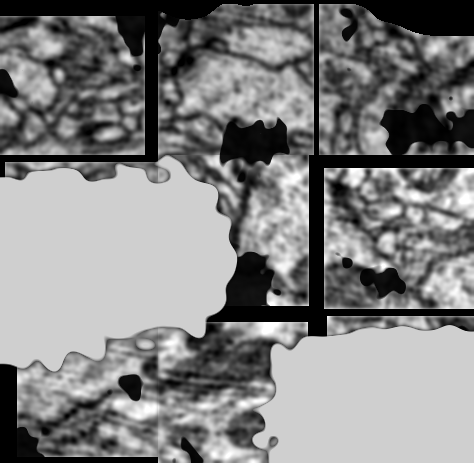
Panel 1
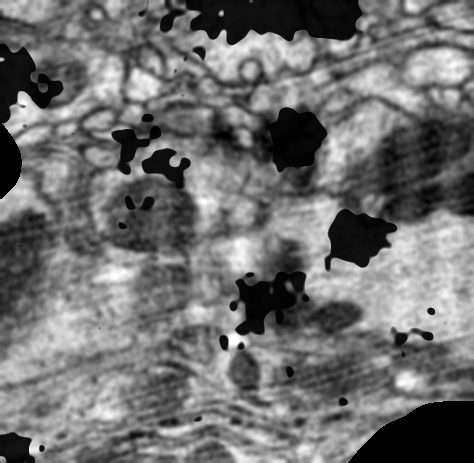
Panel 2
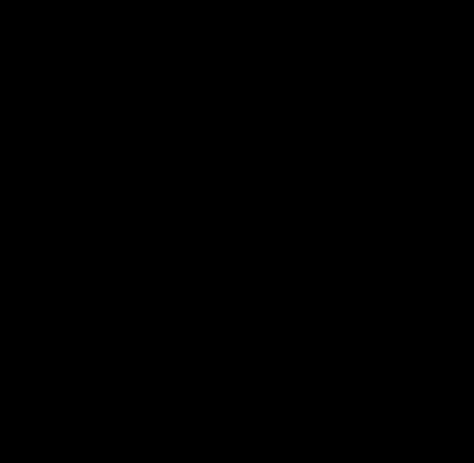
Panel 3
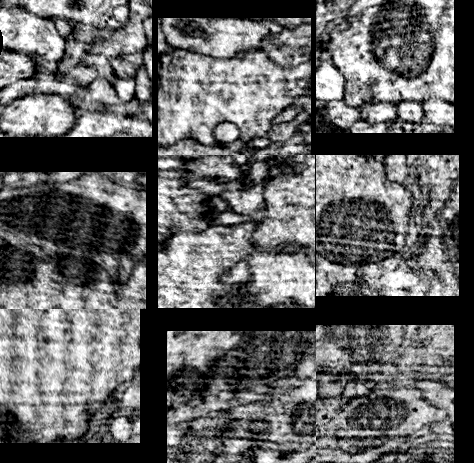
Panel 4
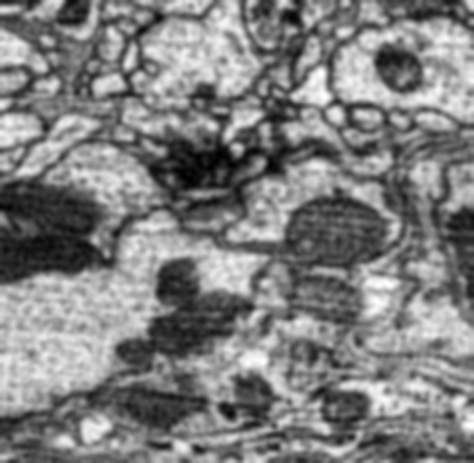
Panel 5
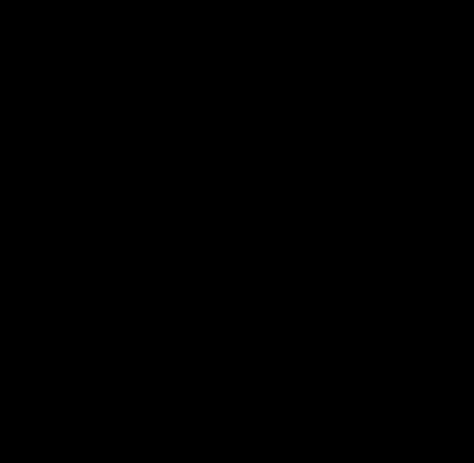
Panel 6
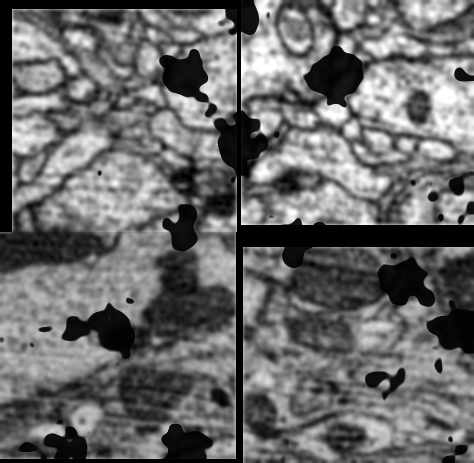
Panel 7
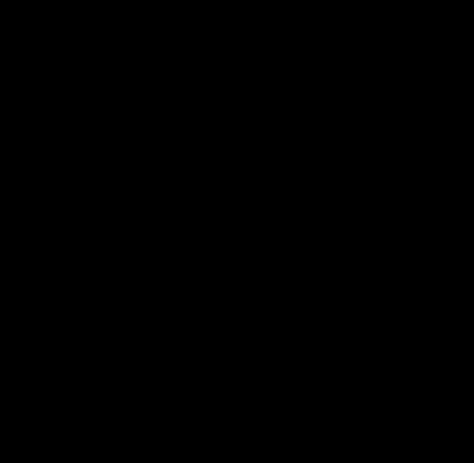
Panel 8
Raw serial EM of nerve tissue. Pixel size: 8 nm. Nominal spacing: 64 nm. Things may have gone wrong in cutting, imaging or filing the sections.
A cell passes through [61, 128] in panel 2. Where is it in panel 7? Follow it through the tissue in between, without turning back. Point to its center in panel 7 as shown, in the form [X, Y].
[408, 145]

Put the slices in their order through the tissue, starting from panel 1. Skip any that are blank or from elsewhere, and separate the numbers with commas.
1, 4, 2, 5, 7

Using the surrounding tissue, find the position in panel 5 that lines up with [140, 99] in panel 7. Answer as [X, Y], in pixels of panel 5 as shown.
[108, 87]

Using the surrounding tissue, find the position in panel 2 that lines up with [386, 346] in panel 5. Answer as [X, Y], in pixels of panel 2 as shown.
[123, 343]

